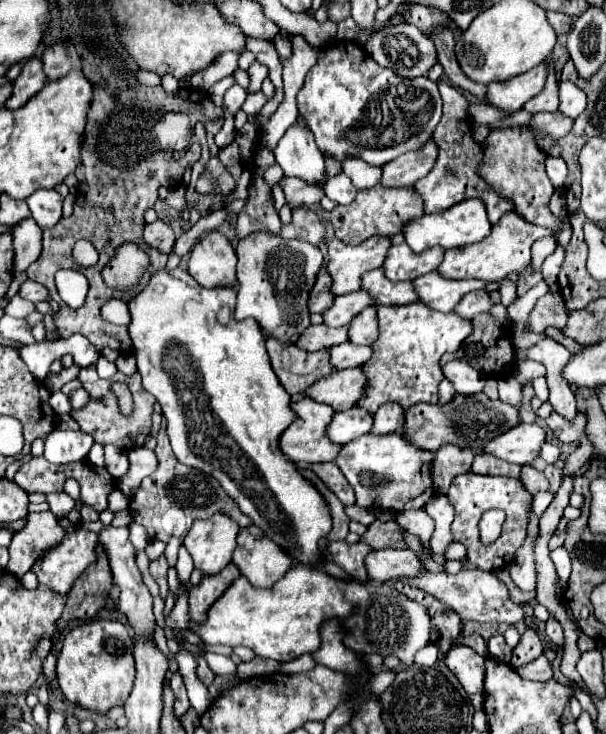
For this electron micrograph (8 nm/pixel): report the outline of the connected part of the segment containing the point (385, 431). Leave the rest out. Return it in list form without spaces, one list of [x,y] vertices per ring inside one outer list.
[[[388,403],[378,409],[374,415],[374,425],[370,429],[372,435],[390,435],[400,433],[404,427],[404,411],[398,403]]]

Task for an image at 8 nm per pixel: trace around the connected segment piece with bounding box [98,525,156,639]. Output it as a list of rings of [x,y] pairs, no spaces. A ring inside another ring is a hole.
[[[104,527],[100,531],[100,545],[106,549],[108,561],[110,561],[110,569],[112,569],[112,579],[114,583],[120,587],[120,611],[126,613],[136,637],[142,639],[152,639],[154,637],[154,613],[152,613],[152,595],[148,591],[148,587],[142,583],[142,575],[140,569],[136,565],[136,549],[128,539],[128,527]]]

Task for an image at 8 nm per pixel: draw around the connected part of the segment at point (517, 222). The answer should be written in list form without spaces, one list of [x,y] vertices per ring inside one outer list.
[[[506,213],[498,225],[492,227],[492,233],[480,243],[450,249],[444,253],[442,263],[438,265],[438,273],[446,279],[480,279],[480,281],[502,281],[510,271],[522,273],[530,265],[530,247],[536,239],[554,235],[546,227],[532,225],[524,221],[518,213]]]

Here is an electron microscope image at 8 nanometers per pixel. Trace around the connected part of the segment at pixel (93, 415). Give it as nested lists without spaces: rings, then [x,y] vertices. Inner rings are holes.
[[[88,365],[88,367],[82,367],[80,369],[80,375],[78,375],[78,381],[82,383],[82,387],[90,393],[90,401],[88,405],[84,405],[82,409],[74,411],[72,417],[78,421],[80,429],[90,433],[94,437],[96,443],[100,445],[116,445],[120,449],[130,449],[130,447],[142,447],[148,433],[150,433],[150,427],[152,427],[152,413],[154,413],[154,395],[150,395],[148,391],[142,389],[140,385],[140,377],[138,373],[134,373],[132,377],[126,377],[118,371],[118,375],[114,379],[100,379],[98,373],[96,373],[96,365]],[[114,381],[124,381],[128,387],[132,387],[132,399],[134,399],[134,411],[130,415],[122,415],[120,411],[110,411],[110,385]]]

